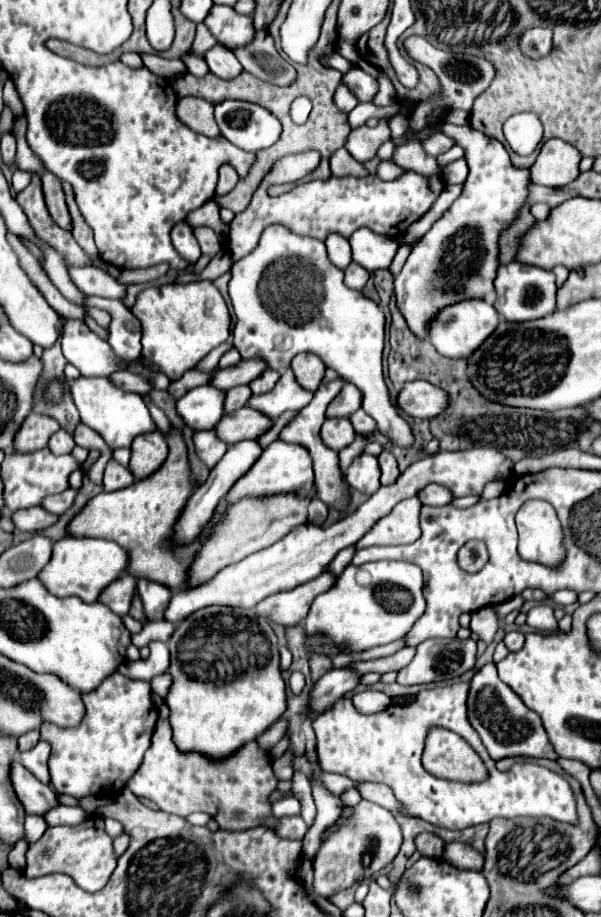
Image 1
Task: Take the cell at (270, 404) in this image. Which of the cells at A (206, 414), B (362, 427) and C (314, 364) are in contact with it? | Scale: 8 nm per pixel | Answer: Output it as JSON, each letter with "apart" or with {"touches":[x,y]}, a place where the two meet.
{"A":"apart","B":"apart","C":{"touches":[299,383]}}

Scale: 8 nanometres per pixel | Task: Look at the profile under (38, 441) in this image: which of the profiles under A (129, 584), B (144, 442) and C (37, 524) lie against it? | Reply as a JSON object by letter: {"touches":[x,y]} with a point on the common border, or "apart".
{"A":"apart","B":"apart","C":"apart"}

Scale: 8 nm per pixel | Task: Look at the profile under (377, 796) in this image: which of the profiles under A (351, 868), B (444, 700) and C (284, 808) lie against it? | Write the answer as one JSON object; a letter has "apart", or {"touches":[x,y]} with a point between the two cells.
{"A":{"touches":[379,805]},"B":{"touches":[389,787]},"C":"apart"}

